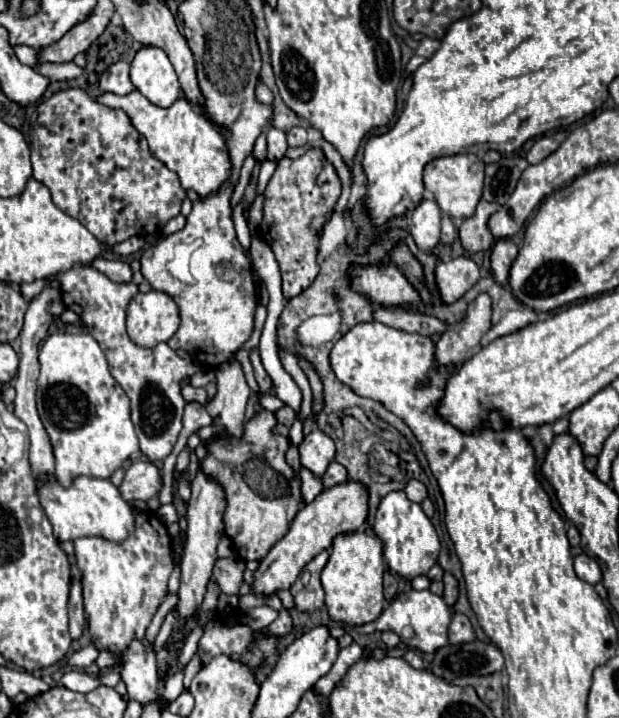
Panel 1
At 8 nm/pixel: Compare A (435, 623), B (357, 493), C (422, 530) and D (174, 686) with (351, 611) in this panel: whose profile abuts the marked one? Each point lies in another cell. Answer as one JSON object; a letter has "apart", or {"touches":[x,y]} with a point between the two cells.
{"A":{"touches":[375,620]},"B":{"touches":[342,533]},"C":{"touches":[383,547]},"D":"apart"}

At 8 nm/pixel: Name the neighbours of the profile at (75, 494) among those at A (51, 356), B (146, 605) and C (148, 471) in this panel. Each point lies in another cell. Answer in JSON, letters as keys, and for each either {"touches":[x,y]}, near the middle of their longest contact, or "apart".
{"A":{"touches":[78,478]},"B":{"touches":[108,539]},"C":{"touches":[122,495]}}

